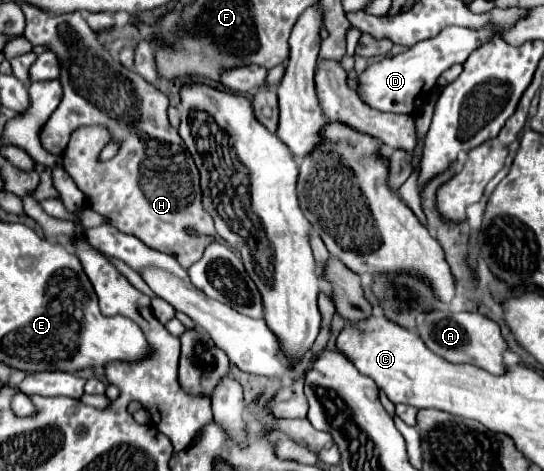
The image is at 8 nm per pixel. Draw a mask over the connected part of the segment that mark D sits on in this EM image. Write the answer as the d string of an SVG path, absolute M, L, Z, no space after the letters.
M445 27L439 35L419 41L399 55L383 57L381 61L369 65L361 75L357 75L357 95L363 99L365 105L373 109L417 115L429 93L435 89L439 75L451 65L463 63L475 49L475 45L479 45L479 41L487 37L487 33L489 29L483 29L483 33L471 33L465 27Z

